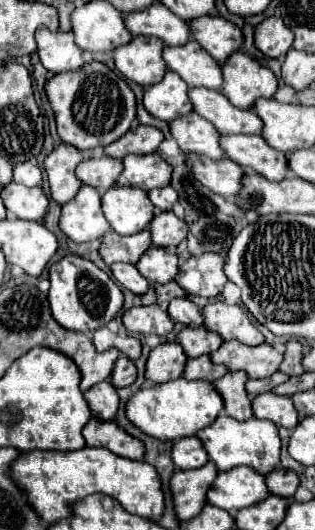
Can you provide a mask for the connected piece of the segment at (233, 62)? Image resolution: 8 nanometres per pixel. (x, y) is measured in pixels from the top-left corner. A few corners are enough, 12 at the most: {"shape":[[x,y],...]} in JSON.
{"shape":[[243,52],[221,68],[221,92],[249,110],[273,98],[277,76]]}

